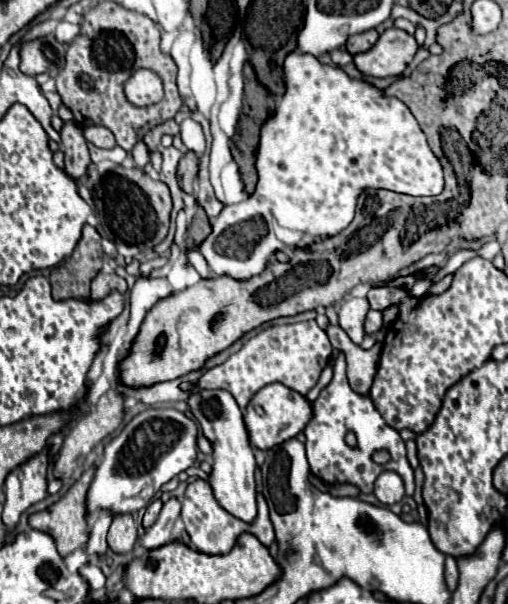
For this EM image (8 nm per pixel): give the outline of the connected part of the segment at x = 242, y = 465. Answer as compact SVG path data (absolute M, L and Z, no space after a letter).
M223 389L213 391L199 391L187 399L187 405L193 413L193 419L201 427L203 435L211 441L213 447L213 465L209 473L209 485L213 489L215 499L219 505L229 511L231 515L251 523L257 515L257 501L255 501L255 457L247 437L247 427L243 425L243 413L233 399L231 393Z

